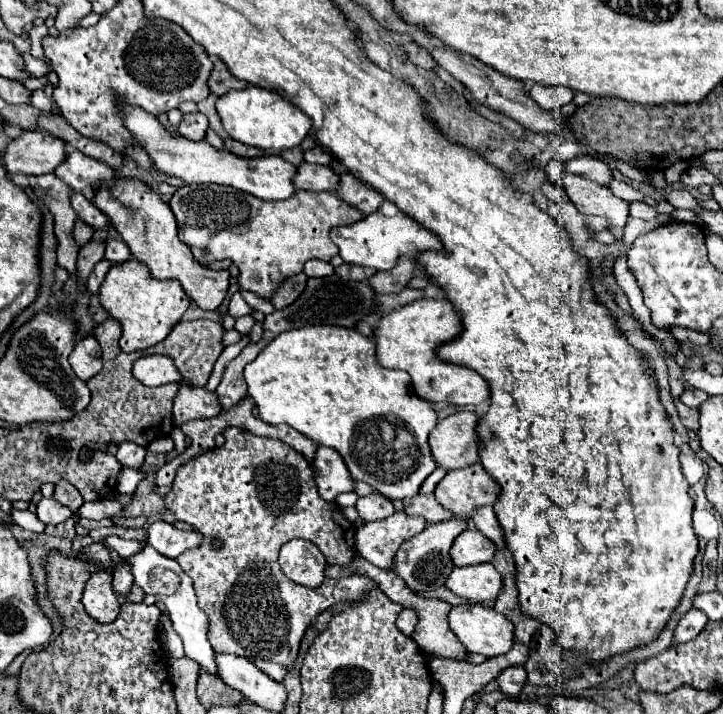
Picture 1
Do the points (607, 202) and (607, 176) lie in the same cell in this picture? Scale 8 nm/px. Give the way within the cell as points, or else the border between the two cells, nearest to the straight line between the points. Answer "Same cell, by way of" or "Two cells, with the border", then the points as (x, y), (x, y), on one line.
Two cells, with the border (567, 172), (574, 173), (576, 176), (584, 177), (585, 179), (591, 181), (595, 181), (595, 183), (598, 183), (599, 185), (608, 186)

